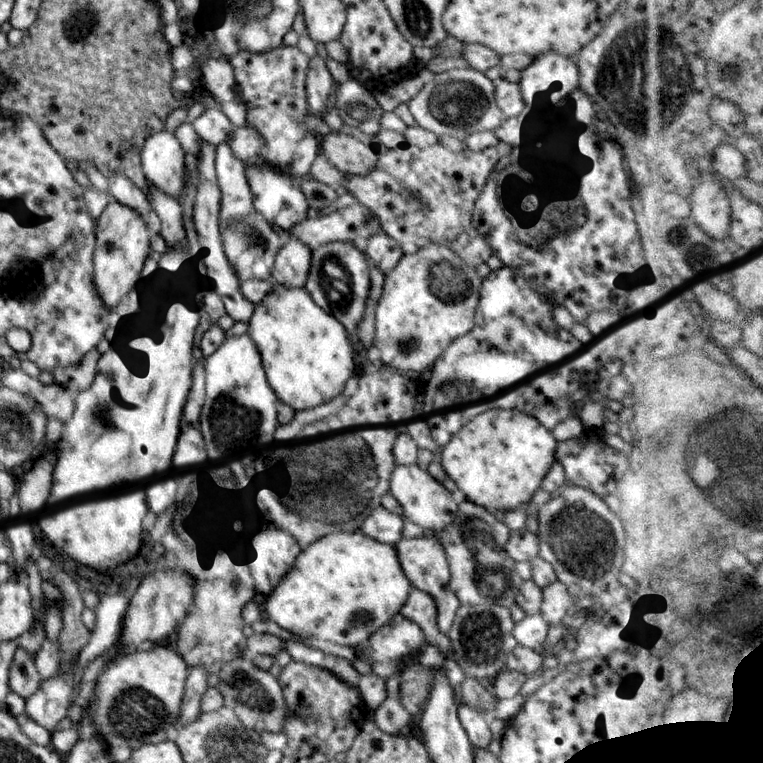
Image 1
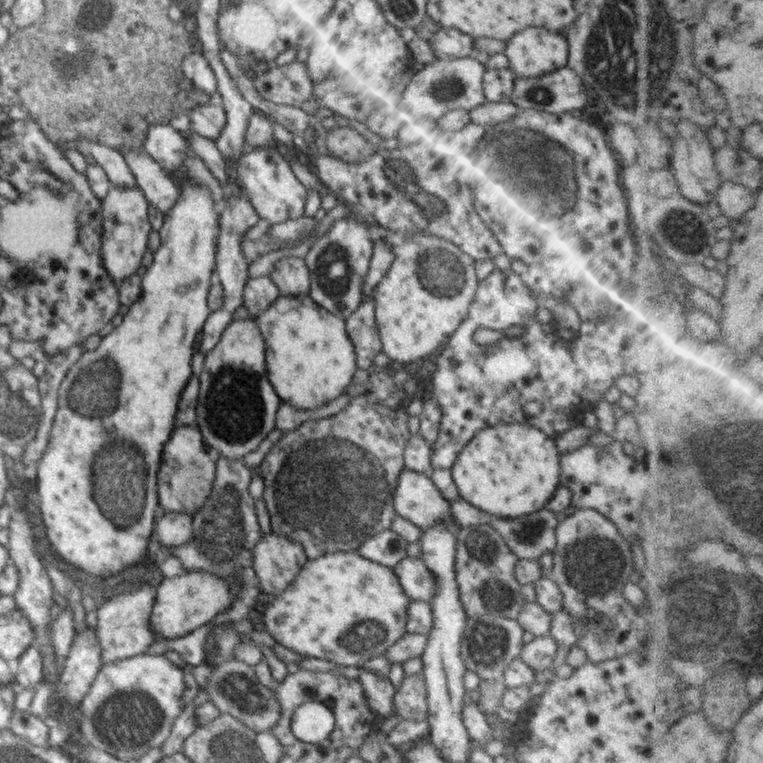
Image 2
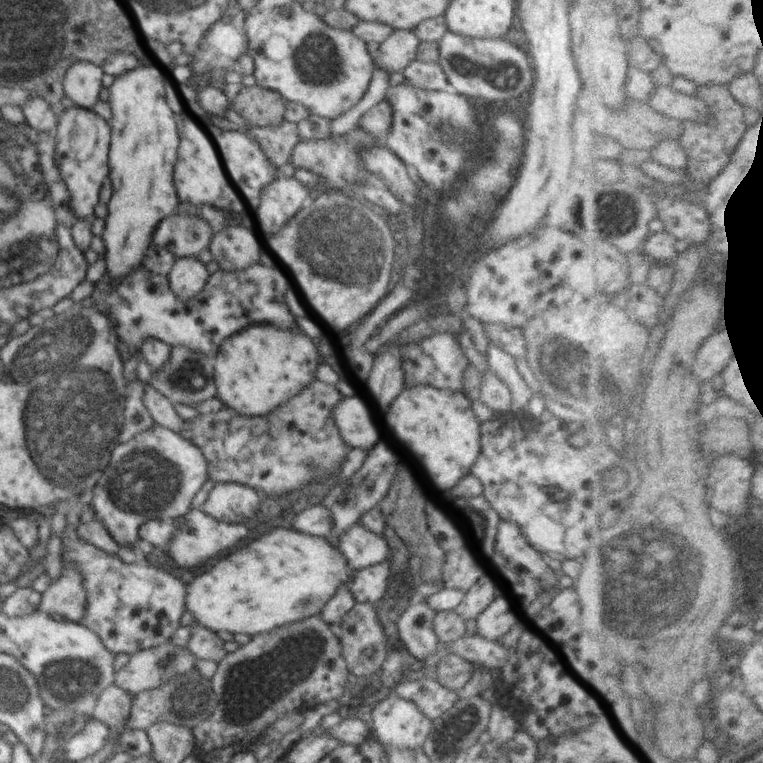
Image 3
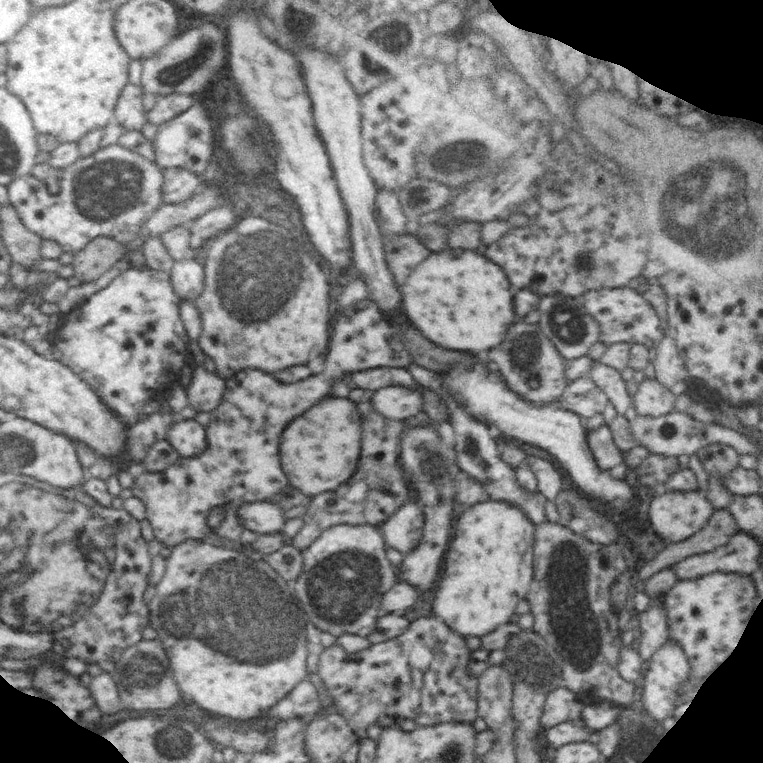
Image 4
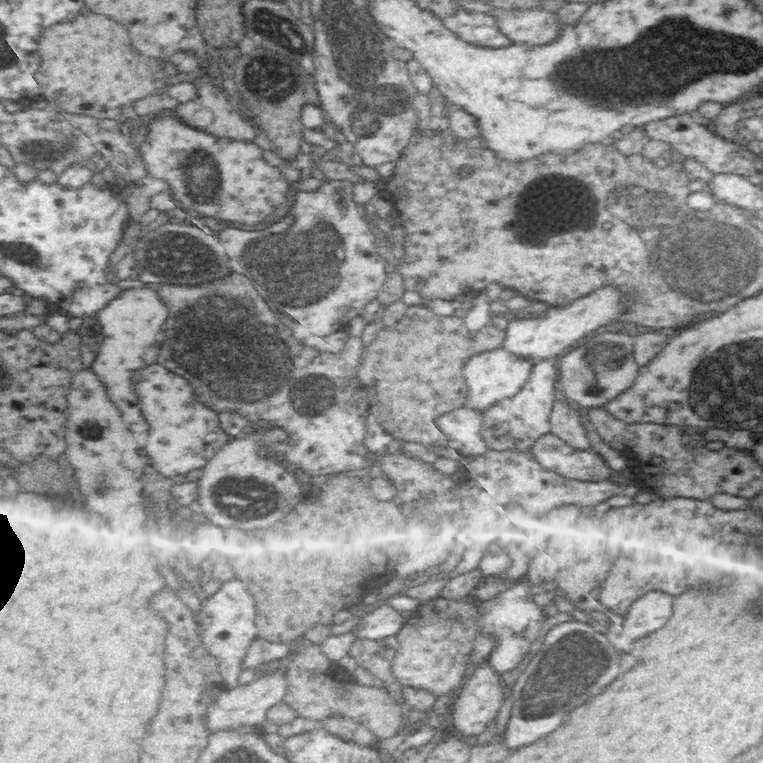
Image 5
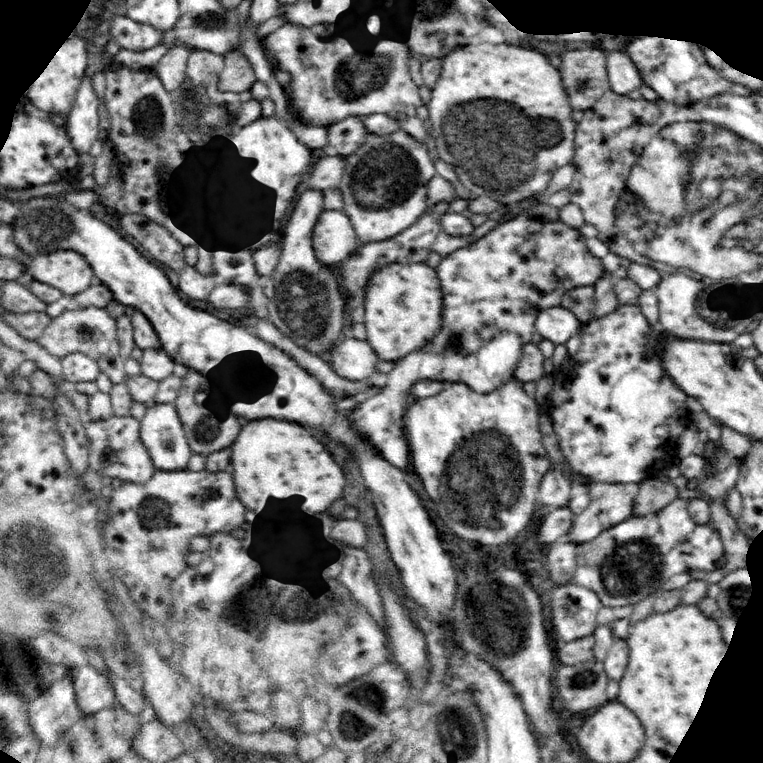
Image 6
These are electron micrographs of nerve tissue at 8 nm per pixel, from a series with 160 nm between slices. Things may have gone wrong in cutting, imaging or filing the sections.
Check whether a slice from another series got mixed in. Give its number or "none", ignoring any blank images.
5

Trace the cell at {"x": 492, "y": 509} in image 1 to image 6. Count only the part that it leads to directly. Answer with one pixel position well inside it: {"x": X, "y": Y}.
{"x": 280, "y": 472}

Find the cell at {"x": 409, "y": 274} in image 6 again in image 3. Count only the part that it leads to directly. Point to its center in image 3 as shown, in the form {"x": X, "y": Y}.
{"x": 259, "y": 370}

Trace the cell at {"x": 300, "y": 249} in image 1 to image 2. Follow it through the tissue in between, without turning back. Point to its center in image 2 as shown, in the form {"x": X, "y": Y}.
{"x": 291, "y": 276}

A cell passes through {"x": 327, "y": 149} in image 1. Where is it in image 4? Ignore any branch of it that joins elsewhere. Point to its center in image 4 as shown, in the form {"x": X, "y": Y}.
{"x": 91, "y": 263}

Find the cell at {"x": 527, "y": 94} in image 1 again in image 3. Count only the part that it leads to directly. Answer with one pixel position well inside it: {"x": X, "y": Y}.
{"x": 481, "y": 11}

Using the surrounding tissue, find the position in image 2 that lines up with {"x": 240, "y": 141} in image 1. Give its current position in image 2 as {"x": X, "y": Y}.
{"x": 244, "y": 142}

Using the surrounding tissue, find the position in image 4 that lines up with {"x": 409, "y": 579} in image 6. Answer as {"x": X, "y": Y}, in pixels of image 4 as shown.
{"x": 330, "y": 184}

